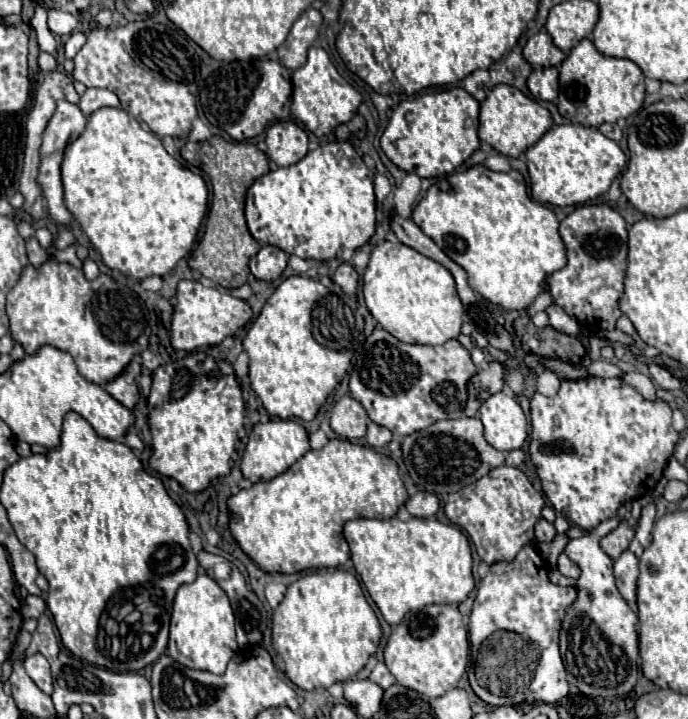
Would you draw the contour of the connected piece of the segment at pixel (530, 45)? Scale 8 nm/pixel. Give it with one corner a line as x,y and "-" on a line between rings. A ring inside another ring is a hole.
546,31
532,35
524,47
524,59
532,65
554,67
566,59
566,53
560,51

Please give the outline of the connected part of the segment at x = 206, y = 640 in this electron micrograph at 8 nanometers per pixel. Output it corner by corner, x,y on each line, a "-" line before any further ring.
198,575
190,585
182,585
173,601
168,655
184,667
210,673
224,673
228,661
238,651
234,635
234,613
226,593
208,575

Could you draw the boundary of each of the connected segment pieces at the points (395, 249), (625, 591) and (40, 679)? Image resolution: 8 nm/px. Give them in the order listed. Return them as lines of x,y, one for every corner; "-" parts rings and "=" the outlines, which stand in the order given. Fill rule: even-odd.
378,243
370,255
370,263
364,273
364,299
366,307
374,315
374,319
396,339
406,341
406,343
416,343
416,345
442,345
450,339
456,339
460,335
460,327
470,318
466,311
462,309
462,303
458,301
454,277
450,271
436,261
424,257
422,253
402,245
402,243
=
624,551
614,561
614,577
620,595
626,599
630,609
637,614
636,589
638,579
638,559
632,551
=
36,653
32,657
28,657
24,661
24,669
28,673
28,677
46,693
50,695
54,689
52,689
52,677
50,677
50,663
46,661
44,655

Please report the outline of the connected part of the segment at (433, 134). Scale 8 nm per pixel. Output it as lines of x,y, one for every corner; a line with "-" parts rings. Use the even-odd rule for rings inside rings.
462,87
406,99
392,111
388,127
380,139
382,151
400,169
418,177
430,179
452,173
480,147
478,109
480,103

